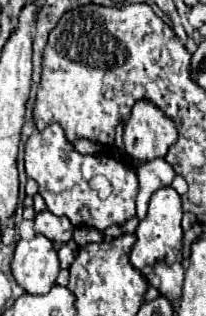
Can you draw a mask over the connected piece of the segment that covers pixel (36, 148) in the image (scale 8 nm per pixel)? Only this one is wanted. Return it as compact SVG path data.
M57 123L45 131L33 131L25 149L27 177L35 179L47 209L55 215L65 215L75 227L95 227L99 231L109 225L123 225L135 217L135 197L139 191L137 165L123 161L91 163L91 155L81 155L67 143L65 133Z

